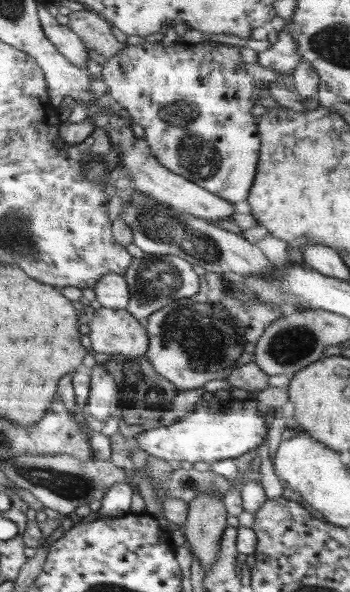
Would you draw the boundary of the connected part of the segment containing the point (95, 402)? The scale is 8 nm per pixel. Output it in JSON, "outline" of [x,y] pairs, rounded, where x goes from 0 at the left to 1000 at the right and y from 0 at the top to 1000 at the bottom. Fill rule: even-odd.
{"outline":[[[274,613],[260,625],[254,671],[237,693],[274,709],[306,711],[340,701],[337,672],[331,644],[303,628],[291,613]]]}

